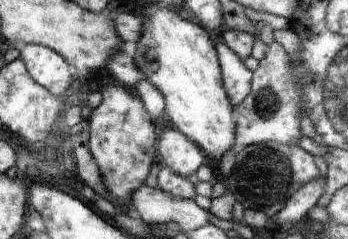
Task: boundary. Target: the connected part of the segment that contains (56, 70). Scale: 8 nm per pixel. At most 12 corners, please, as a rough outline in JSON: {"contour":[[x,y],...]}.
{"contour":[[19,47],[31,77],[59,96],[70,88],[70,64],[50,47]]}

